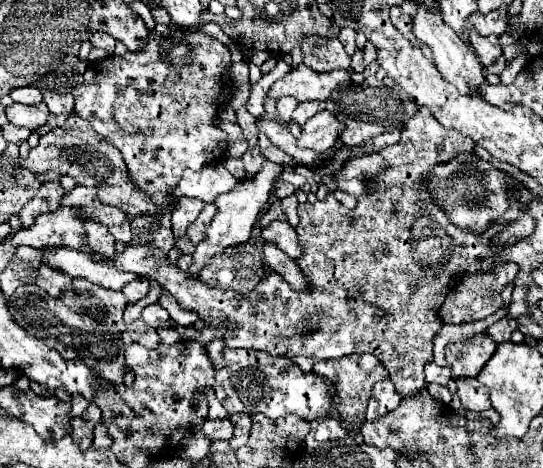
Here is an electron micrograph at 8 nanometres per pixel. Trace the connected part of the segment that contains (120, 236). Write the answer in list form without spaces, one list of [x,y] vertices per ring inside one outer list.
[[[128,215],[126,216],[125,222],[120,227],[111,226],[109,232],[112,233],[118,241],[122,241],[122,243],[130,243],[130,241],[132,241],[132,232]]]

